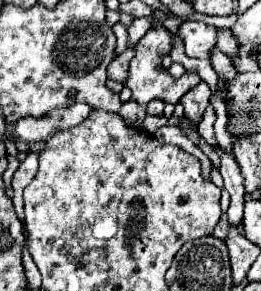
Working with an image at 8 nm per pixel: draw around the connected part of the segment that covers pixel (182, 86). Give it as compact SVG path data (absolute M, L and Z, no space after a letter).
M156 24L154 28L150 28L142 40L136 44L136 56L132 58L130 62L130 68L128 68L128 78L124 82L126 88L130 88L132 92L132 100L138 104L138 106L146 106L150 100L162 100L166 104L176 104L190 88L194 88L198 82L200 82L200 76L194 74L194 72L186 72L182 78L172 78L168 72L160 72L156 70L158 62L160 62L160 56L162 54L168 54L172 48L172 38L168 34L168 30L160 24Z

